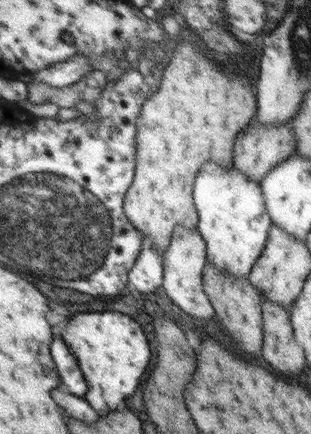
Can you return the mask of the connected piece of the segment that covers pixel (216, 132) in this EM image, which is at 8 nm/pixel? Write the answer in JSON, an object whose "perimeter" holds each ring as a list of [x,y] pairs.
{"perimeter":[[[195,41],[185,43],[187,45],[181,42],[172,51],[173,59],[162,71],[163,79],[159,81],[158,90],[143,104],[138,119],[137,169],[134,183],[127,192],[124,208],[126,216],[144,233],[145,241],[151,241],[151,246],[163,253],[167,251],[177,227],[196,227],[198,213],[194,206],[193,185],[201,170],[199,167],[211,159],[215,163],[221,163],[224,168],[231,168],[235,136],[247,129],[251,117],[255,115],[255,97],[251,95],[247,73],[215,63],[209,53],[183,53],[187,49],[203,51],[199,43],[195,45]]]}

